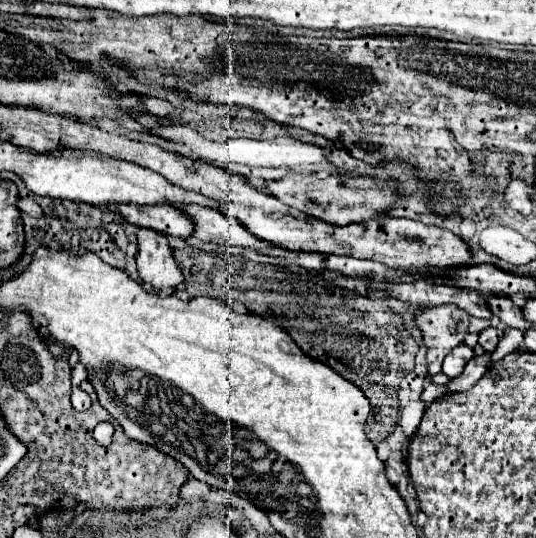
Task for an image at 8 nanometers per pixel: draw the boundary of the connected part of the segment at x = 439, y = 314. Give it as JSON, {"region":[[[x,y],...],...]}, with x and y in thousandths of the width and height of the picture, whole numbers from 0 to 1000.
{"region":[[[843,563],[787,571],[787,582],[772,586],[772,604],[787,615],[791,641],[799,645],[799,697],[821,693],[828,664],[866,634],[873,597],[877,586]]]}

